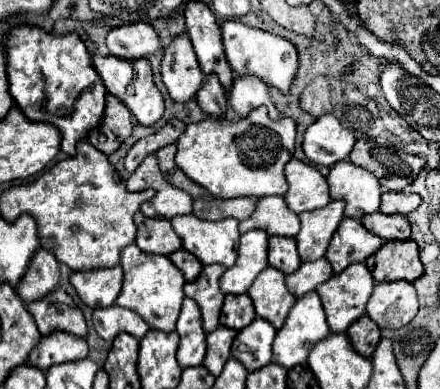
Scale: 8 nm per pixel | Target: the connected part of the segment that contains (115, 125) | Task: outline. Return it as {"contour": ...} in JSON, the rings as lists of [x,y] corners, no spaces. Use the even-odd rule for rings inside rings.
{"contour":[[[113,95],[107,97],[105,119],[101,127],[89,133],[89,143],[105,155],[111,155],[121,147],[121,143],[131,135],[131,113],[129,109]]]}

